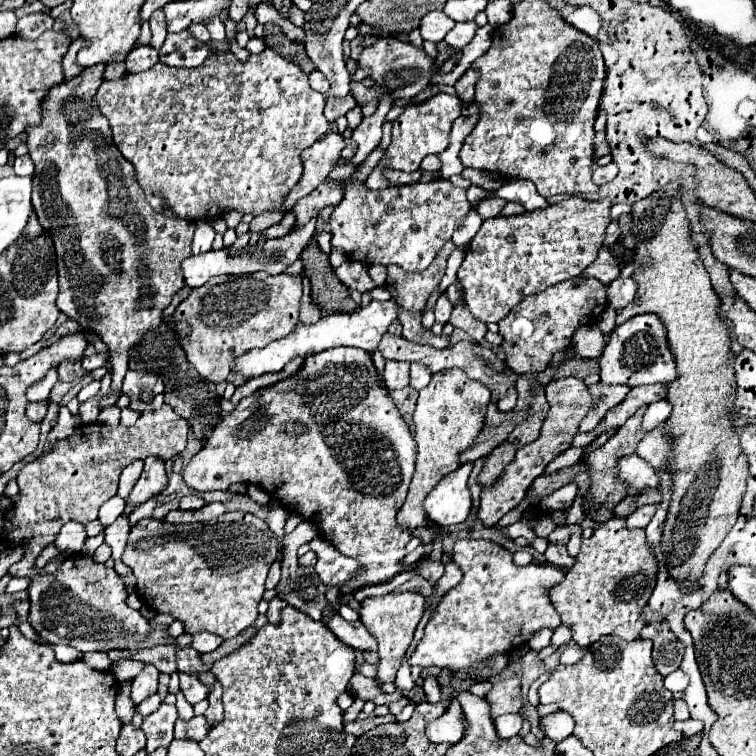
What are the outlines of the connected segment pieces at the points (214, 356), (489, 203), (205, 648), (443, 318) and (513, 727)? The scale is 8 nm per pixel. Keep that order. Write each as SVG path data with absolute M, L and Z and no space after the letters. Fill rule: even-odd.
M264 271L250 275L222 275L192 289L190 297L174 311L176 321L186 321L192 327L190 337L184 341L188 361L204 379L212 383L224 381L236 357L250 349L266 347L274 339L286 337L296 327L300 297L300 275L268 275ZM250 297L256 299L254 307Z
M492 197L492 199L484 199L478 207L476 207L476 211L482 215L482 219L490 219L490 217L498 217L500 215L500 211L504 209L504 205L506 205L508 201L502 201L500 197Z
M202 631L202 633L192 635L192 647L194 647L198 653L202 653L202 655L214 651L216 647L220 647L222 641L224 641L222 637L218 637L218 635L214 635L214 633L208 633L208 631Z
M442 293L442 295L440 295L440 299L438 299L438 303L436 303L436 307L434 307L436 321L440 321L440 323L446 323L446 321L450 319L450 313L452 313L452 309L454 309L452 301L446 297L446 293Z
M510 713L510 715L500 715L494 719L496 731L502 739L510 739L520 733L522 729L522 715L520 713Z

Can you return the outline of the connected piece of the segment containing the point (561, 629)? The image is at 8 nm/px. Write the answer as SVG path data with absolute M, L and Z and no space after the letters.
M560 623L560 625L554 629L552 645L556 645L556 647L564 647L570 639L572 639L572 631L570 631L570 627L564 625L564 623Z

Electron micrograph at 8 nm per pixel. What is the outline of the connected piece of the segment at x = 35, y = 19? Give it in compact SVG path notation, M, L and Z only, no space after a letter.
M32 13L32 15L18 19L16 35L26 37L26 39L34 39L34 37L40 37L44 31L48 31L52 27L52 23L54 23L54 19L50 15Z

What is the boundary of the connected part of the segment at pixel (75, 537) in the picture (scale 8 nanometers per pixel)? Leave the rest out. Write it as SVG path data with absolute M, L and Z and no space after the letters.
M68 521L58 533L56 547L64 553L78 553L78 551L82 551L86 537L88 535L86 535L86 529L82 525L78 525L76 521Z

